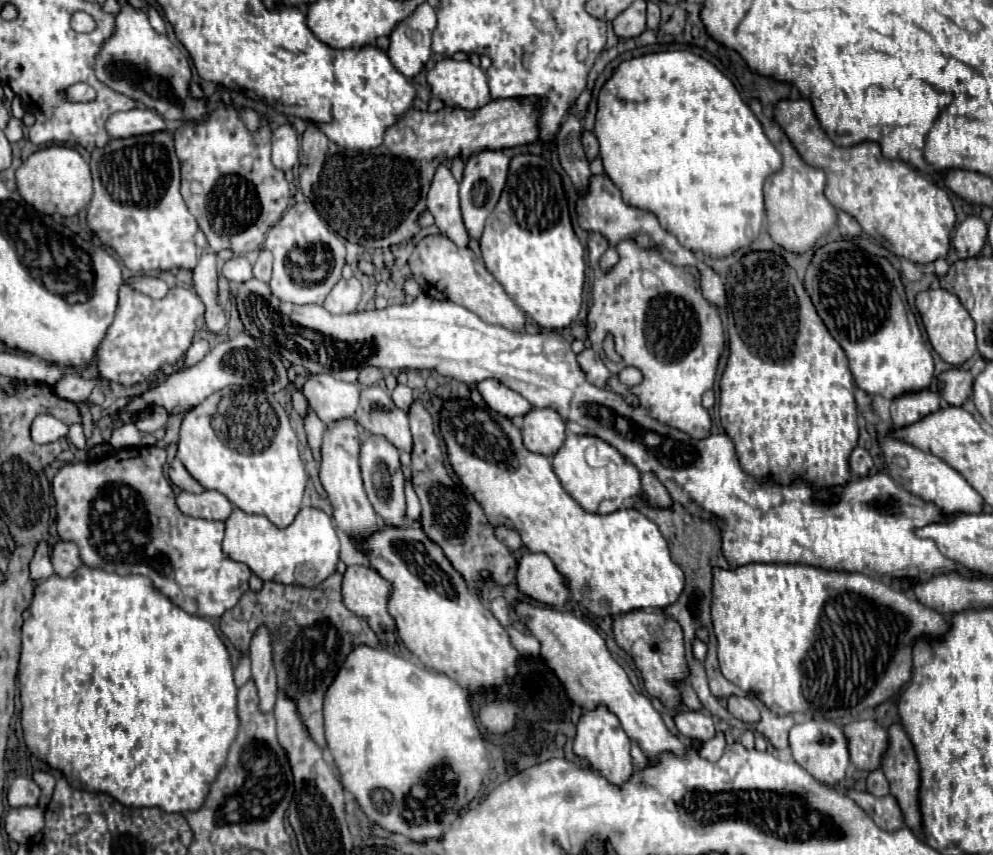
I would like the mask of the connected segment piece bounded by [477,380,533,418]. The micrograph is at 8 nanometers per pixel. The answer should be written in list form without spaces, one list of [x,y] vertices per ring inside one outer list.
[[[483,380],[477,384],[477,390],[481,392],[487,406],[507,418],[525,416],[533,406],[515,390],[505,388],[497,380]]]

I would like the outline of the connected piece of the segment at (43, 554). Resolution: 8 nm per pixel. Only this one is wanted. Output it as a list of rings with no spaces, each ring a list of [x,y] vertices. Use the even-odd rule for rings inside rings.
[[[39,542],[35,548],[35,556],[31,560],[31,578],[45,580],[51,574],[53,574],[53,566],[49,560],[49,546],[47,546],[47,542]]]

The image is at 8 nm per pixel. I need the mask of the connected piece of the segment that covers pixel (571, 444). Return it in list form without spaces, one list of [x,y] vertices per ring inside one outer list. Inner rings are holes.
[[[569,434],[561,450],[551,458],[553,470],[561,480],[567,494],[587,512],[593,514],[611,514],[623,506],[625,500],[635,498],[641,492],[641,476],[639,470],[611,444],[597,436],[587,434]],[[587,448],[597,448],[597,454],[585,458]]]

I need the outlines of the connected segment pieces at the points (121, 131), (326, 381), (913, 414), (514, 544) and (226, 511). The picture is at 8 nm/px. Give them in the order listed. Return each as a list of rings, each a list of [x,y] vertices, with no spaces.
[[[133,108],[127,112],[117,112],[107,120],[107,132],[111,138],[131,138],[141,134],[153,134],[167,130],[163,118],[149,108]]]
[[[311,374],[303,386],[303,394],[325,426],[343,418],[353,418],[359,404],[359,386],[335,380],[333,376]]]
[[[931,390],[905,394],[891,402],[891,418],[895,428],[905,428],[909,424],[915,424],[937,410],[941,410],[941,398]]]
[[[497,526],[497,528],[495,528],[495,536],[497,536],[509,550],[519,550],[519,548],[523,546],[521,536],[519,536],[515,530],[511,530],[511,528]]]
[[[205,490],[201,494],[181,492],[177,496],[177,506],[183,514],[203,520],[227,520],[233,512],[233,504],[217,490]]]

